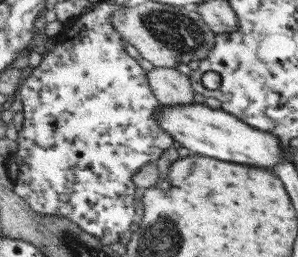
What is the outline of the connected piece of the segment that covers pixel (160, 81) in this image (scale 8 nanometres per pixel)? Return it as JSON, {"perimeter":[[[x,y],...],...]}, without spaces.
{"perimeter":[[[153,67],[148,71],[148,81],[161,105],[188,105],[195,102],[196,90],[190,75],[175,68]]]}

